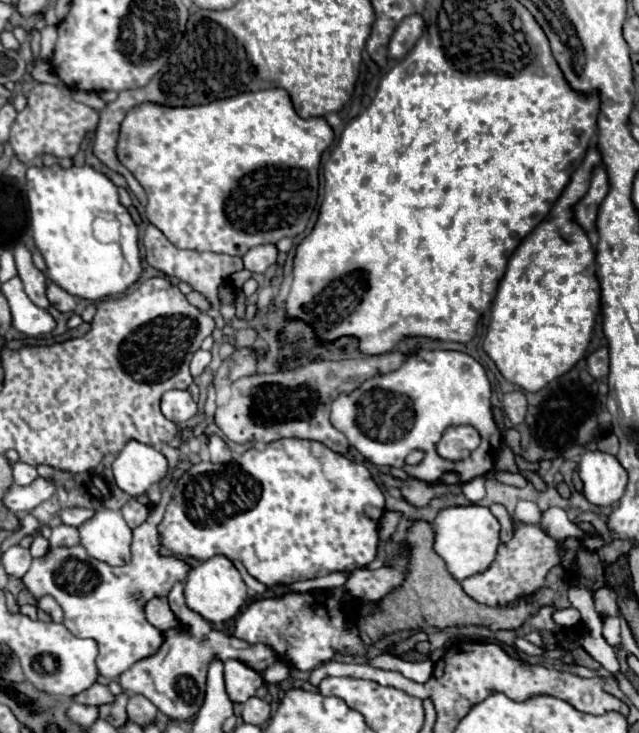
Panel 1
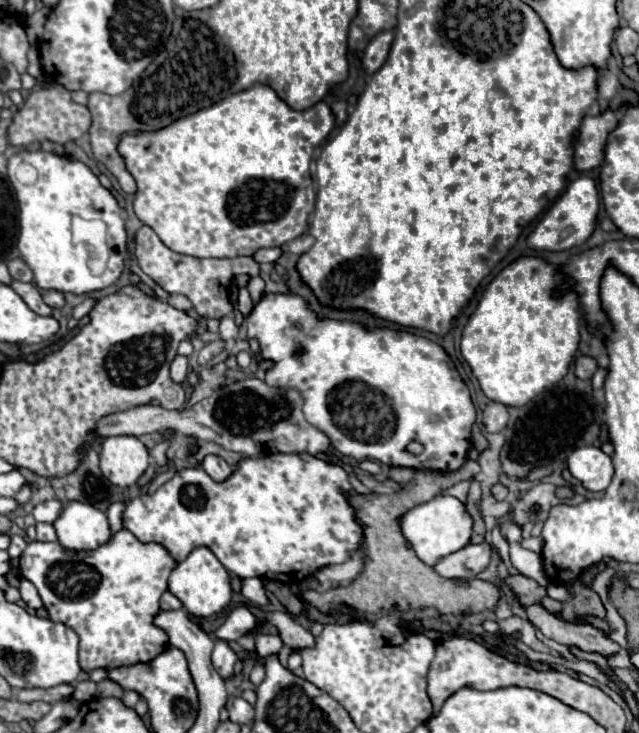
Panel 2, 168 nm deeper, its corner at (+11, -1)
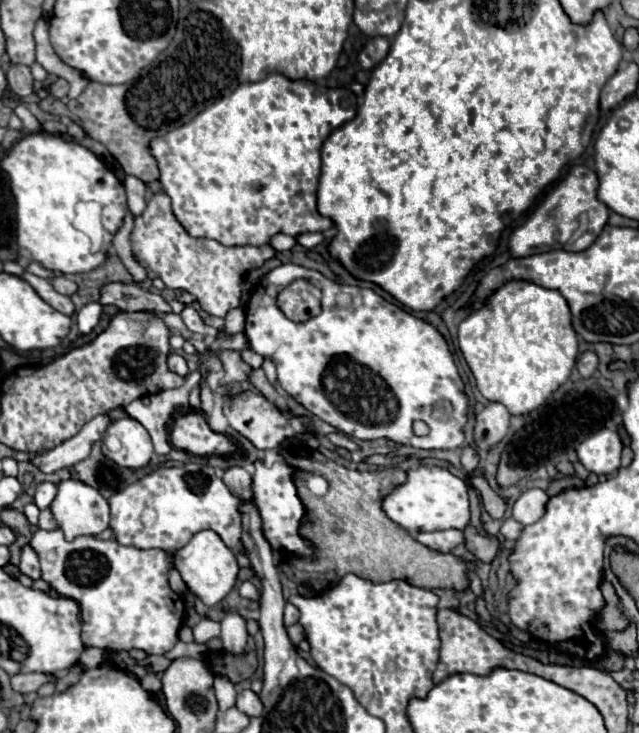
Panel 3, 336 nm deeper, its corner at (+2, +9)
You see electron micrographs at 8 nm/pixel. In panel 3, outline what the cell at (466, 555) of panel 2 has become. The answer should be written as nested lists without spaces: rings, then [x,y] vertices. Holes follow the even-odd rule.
[[[433,530],[433,532],[415,532],[415,540],[421,544],[437,550],[437,552],[451,552],[455,546],[461,544],[461,530]]]

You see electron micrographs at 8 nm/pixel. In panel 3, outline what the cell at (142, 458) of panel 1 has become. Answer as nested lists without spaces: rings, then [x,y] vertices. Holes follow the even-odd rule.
[[[119,418],[109,424],[103,436],[103,454],[119,466],[143,468],[153,456],[149,432],[133,418]]]

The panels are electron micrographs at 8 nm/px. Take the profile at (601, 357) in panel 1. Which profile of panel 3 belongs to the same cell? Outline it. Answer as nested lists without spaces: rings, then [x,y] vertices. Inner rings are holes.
[[[591,350],[583,352],[583,354],[579,356],[579,360],[577,360],[577,370],[579,370],[581,378],[591,378],[593,372],[597,370],[597,362],[599,362],[599,360],[597,360],[595,352],[591,352]]]

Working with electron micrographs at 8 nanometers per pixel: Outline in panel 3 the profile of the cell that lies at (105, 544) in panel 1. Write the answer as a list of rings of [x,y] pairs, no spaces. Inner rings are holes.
[[[61,480],[57,484],[57,494],[51,502],[51,512],[63,530],[65,538],[73,540],[77,536],[97,536],[109,526],[109,504],[107,500],[99,494],[99,490],[79,482],[79,480]]]

